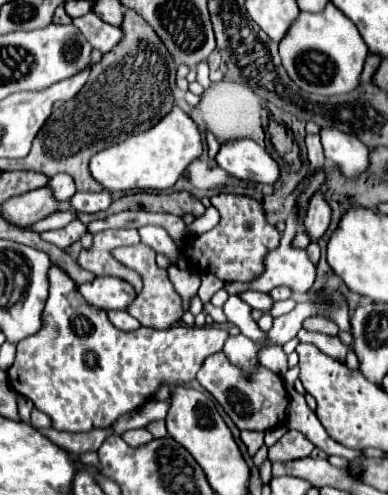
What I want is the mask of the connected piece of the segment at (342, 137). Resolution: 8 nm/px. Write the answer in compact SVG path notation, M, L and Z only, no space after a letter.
M322 129L320 137L324 155L336 163L342 177L354 179L366 173L370 167L370 151L362 141L358 141L358 137L338 129Z

